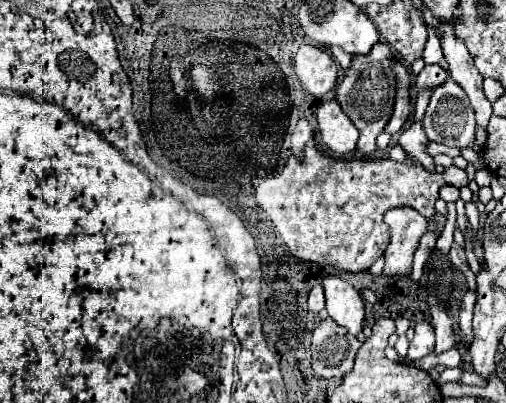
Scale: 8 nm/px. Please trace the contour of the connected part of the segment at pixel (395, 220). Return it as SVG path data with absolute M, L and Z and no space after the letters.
M408 207L390 209L384 215L384 221L392 229L392 237L386 249L388 253L384 253L386 263L382 275L386 277L410 275L414 251L418 247L420 237L426 233L428 223L416 209L408 209Z

